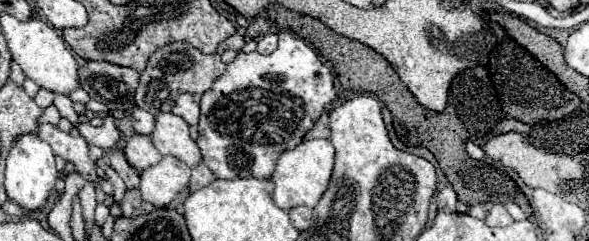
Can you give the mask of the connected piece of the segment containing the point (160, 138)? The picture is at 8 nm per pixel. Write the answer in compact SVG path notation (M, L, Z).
M160 113L150 137L162 155L174 155L188 167L198 165L202 159L198 145L188 135L188 123L174 113Z

